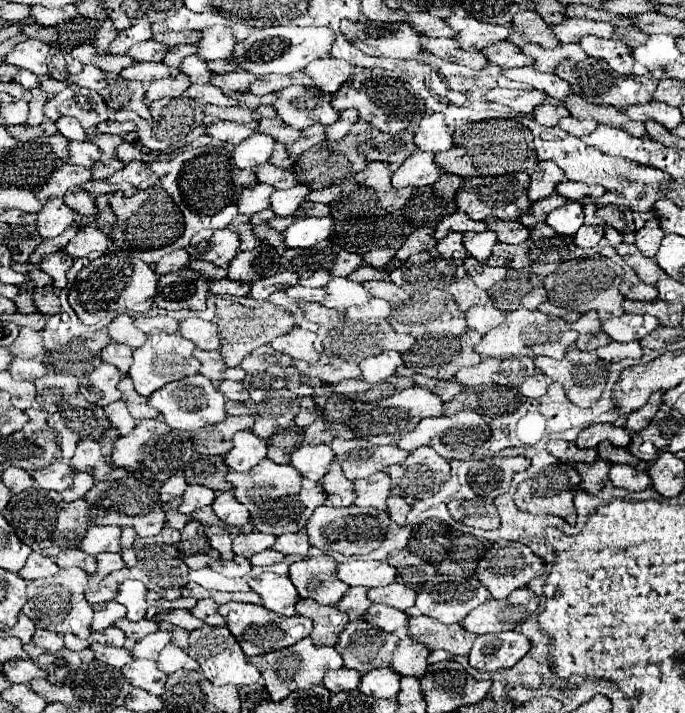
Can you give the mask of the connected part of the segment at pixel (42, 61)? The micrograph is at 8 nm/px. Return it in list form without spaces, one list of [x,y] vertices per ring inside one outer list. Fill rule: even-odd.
[[[26,39],[18,43],[6,57],[4,63],[16,65],[18,69],[28,69],[36,75],[46,75],[46,57],[50,55],[50,47],[38,39]]]

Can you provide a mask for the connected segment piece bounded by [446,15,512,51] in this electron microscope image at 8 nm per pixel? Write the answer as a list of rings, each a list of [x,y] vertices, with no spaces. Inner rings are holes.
[[[448,17],[446,25],[450,29],[454,29],[454,41],[458,41],[458,45],[462,49],[484,49],[496,41],[504,41],[512,29],[510,27],[502,27],[502,25],[488,25],[482,21],[476,21],[474,17]]]

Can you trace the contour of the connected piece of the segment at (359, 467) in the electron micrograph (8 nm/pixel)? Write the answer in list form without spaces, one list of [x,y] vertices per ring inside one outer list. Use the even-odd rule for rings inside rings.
[[[334,439],[330,447],[336,453],[336,463],[340,463],[340,467],[344,469],[344,477],[348,477],[350,481],[368,477],[376,471],[384,471],[394,463],[402,463],[408,455],[396,445],[376,447],[364,439]]]

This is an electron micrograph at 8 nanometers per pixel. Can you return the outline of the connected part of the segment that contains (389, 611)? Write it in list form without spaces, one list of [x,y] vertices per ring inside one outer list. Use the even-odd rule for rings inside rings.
[[[372,605],[366,613],[360,615],[360,619],[370,623],[372,627],[378,627],[386,633],[392,633],[392,631],[398,631],[398,629],[406,627],[408,613],[398,611],[394,607],[388,607],[388,605]]]

